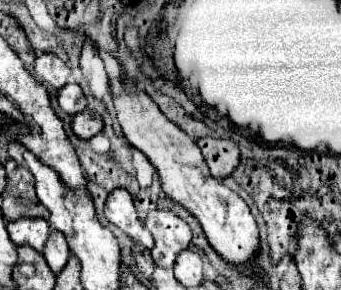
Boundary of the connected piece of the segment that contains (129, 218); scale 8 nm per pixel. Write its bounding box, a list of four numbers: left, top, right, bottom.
[106,189,154,249]

